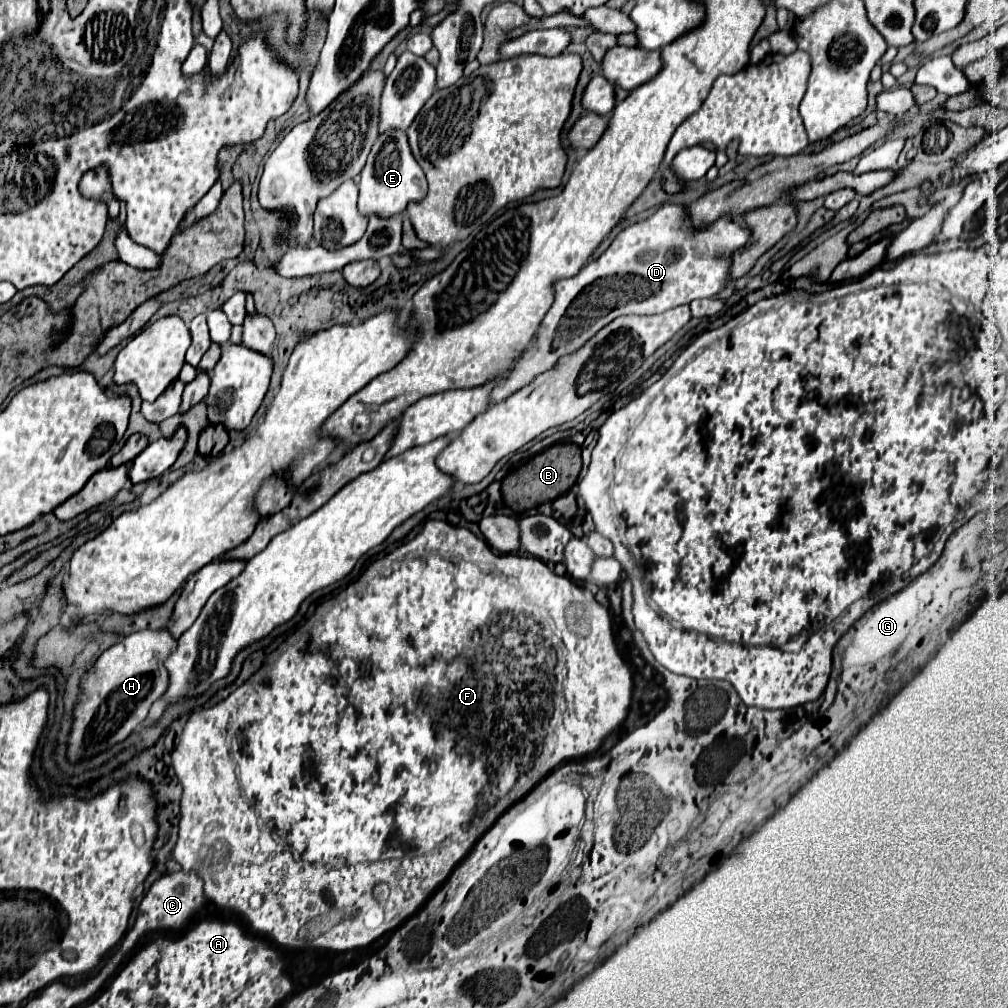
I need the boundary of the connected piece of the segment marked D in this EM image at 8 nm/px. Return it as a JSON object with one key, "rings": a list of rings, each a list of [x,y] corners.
{"rings":[[[663,205],[651,217],[623,229],[609,245],[609,249],[597,261],[585,265],[577,277],[557,279],[553,283],[555,301],[537,329],[535,343],[527,349],[527,353],[523,353],[523,357],[515,363],[515,367],[507,373],[507,377],[503,377],[499,385],[495,385],[495,389],[489,395],[489,405],[497,405],[509,399],[513,393],[521,391],[523,387],[527,387],[537,375],[553,369],[561,357],[581,349],[593,335],[597,335],[597,331],[601,331],[605,325],[609,325],[613,319],[621,315],[655,315],[671,307],[687,305],[695,299],[717,295],[729,283],[731,253],[741,249],[747,237],[749,231],[741,225],[741,219],[731,221],[725,217],[721,217],[721,221],[715,221],[715,225],[709,225],[703,231],[695,231],[689,225],[689,217],[685,215],[685,209],[679,205]]]}

